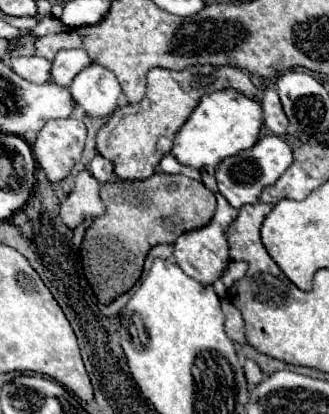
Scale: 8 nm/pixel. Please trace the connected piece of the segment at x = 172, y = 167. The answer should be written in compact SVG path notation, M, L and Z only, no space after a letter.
M170 153L162 157L158 171L162 171L162 173L186 173L186 175L190 175L188 173L188 167L180 165L180 161L176 161L176 157L172 157Z

